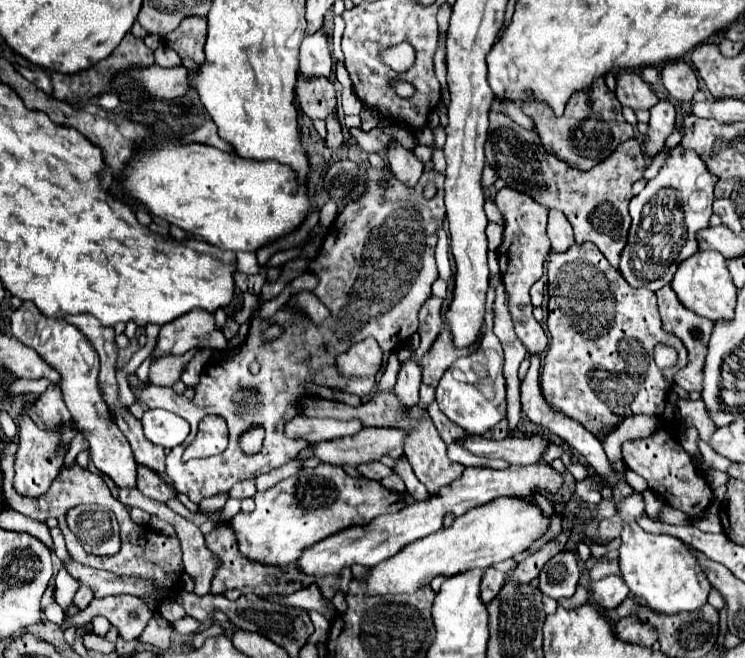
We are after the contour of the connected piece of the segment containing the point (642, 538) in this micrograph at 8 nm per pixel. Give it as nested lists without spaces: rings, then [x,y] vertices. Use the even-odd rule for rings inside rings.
[[[635,491],[615,505],[617,513],[623,515],[623,531],[621,531],[621,573],[623,581],[631,589],[633,595],[643,597],[651,609],[661,613],[679,613],[679,611],[697,611],[707,603],[711,593],[711,583],[697,563],[695,555],[683,545],[679,539],[671,535],[651,535],[637,525],[637,519],[645,513],[643,497]]]

